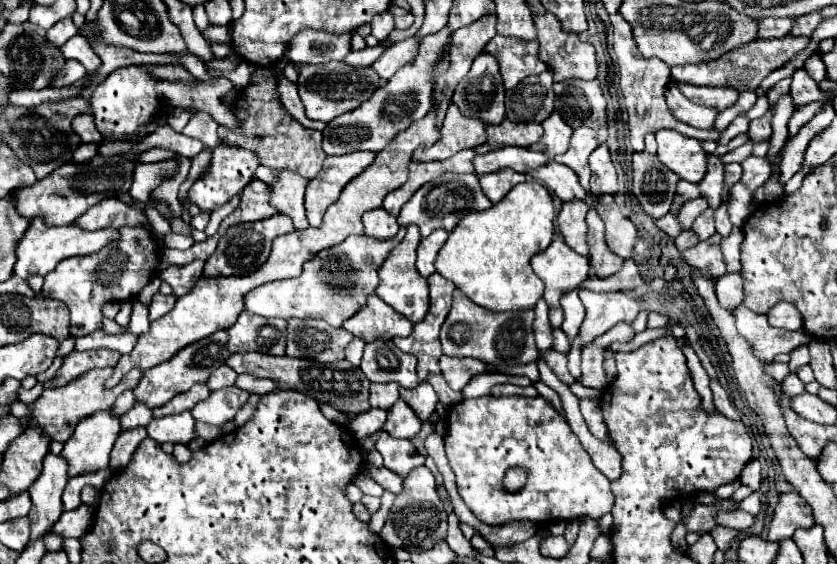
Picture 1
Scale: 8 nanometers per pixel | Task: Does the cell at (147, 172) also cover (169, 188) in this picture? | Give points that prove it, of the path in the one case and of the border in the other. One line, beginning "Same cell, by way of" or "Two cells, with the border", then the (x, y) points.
Two cells, with the border (151, 199), (151, 192), (161, 184), (163, 178), (177, 174), (177, 160), (174, 158)

